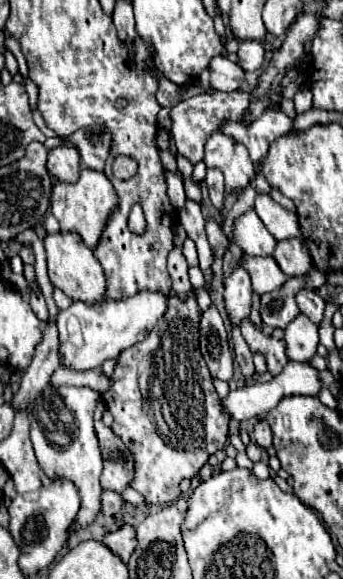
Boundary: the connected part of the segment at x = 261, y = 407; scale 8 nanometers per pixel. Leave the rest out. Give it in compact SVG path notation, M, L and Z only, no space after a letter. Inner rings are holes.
M290 361L280 375L276 375L272 381L268 383L252 383L246 385L242 389L232 389L228 393L228 397L222 399L222 407L224 411L230 415L230 419L236 421L244 421L244 419L254 419L254 417L262 417L268 411L272 411L284 397L290 395L318 395L322 389L322 377L320 371L316 367L312 367L310 363L302 363L302 361Z

